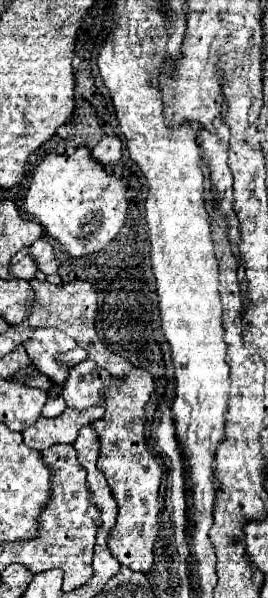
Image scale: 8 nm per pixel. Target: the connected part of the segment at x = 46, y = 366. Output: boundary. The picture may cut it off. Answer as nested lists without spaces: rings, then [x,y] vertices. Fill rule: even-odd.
[[[55,328],[33,330],[33,336],[27,342],[23,342],[23,348],[27,350],[31,362],[57,384],[63,384],[67,380],[67,372],[63,372],[63,368],[59,368],[59,364],[55,364],[55,356],[59,352],[67,352],[75,346],[77,344],[67,334],[63,334],[61,330],[55,330]]]

